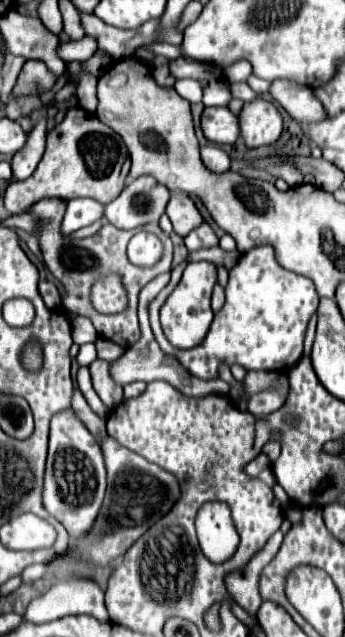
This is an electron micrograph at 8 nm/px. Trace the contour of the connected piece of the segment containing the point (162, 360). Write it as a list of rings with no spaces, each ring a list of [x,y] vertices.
[[[163,273],[159,277],[155,277],[151,283],[147,283],[141,293],[139,293],[139,325],[141,325],[141,337],[135,345],[131,345],[131,349],[127,349],[115,363],[109,365],[109,373],[113,377],[113,381],[121,387],[125,387],[127,383],[133,383],[133,381],[145,381],[145,383],[151,383],[155,379],[163,379],[167,383],[171,383],[177,391],[181,391],[183,395],[187,397],[207,397],[207,395],[229,395],[229,385],[221,379],[213,379],[213,381],[201,381],[197,377],[189,377],[189,373],[185,373],[181,369],[181,365],[177,361],[173,361],[173,357],[165,355],[153,333],[151,333],[151,327],[149,327],[149,313],[147,313],[147,307],[149,303],[157,297],[157,293],[169,283],[169,273]]]

